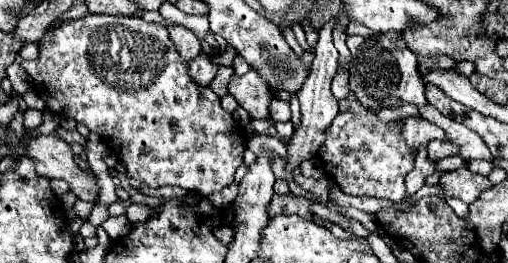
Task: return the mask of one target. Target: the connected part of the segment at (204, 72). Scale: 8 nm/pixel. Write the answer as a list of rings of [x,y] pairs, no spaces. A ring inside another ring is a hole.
[[[202,53],[190,61],[190,77],[194,77],[194,81],[198,81],[198,85],[210,87],[212,79],[216,77],[216,71],[218,71],[218,67],[210,61],[210,57],[206,53]]]

